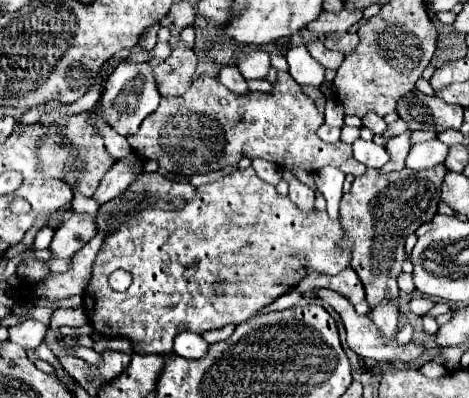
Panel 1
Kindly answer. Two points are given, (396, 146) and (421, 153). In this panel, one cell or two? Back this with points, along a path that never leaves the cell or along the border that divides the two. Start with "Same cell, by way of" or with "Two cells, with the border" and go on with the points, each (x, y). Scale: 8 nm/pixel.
Two cells, with the border (405, 167), (406, 156), (408, 155), (408, 152), (410, 151), (410, 148), (412, 148), (413, 145)

